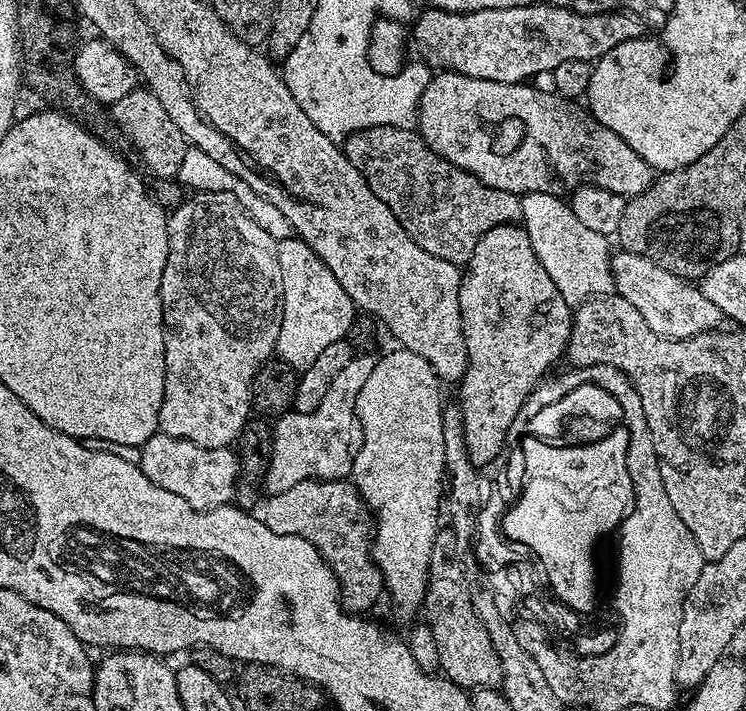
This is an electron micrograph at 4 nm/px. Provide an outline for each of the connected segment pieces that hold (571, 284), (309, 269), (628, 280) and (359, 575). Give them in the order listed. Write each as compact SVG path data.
M541 192L523 193L520 196L520 220L523 228L535 241L534 247L542 266L546 266L550 278L554 278L554 282L562 294L572 294L576 287L585 288L588 294L604 294L609 291L610 284L605 279L605 269L603 272L600 268L588 268L585 270L584 276L576 277L574 269L564 268L568 264L567 258L564 257L564 244L592 244L597 243L598 240L594 230L582 226L578 222L578 218L574 218L574 210L567 199Z
M291 236L277 241L277 246L278 266L282 275L283 314L276 339L275 355L277 359L284 360L284 352L296 352L296 365L293 369L301 372L310 366L314 358L318 358L318 355L322 354L331 343L347 337L347 332L356 317L356 307L350 296L346 294L346 290L342 289L342 284L331 273L330 268L310 250L310 246L303 239Z
M616 250L612 256L610 280L614 285L615 295L626 298L626 302L630 302L630 306L634 306L634 310L638 310L642 318L646 318L646 326L650 326L650 330L654 330L654 334L659 336L671 340L685 340L703 332L719 329L723 325L720 323L725 323L726 318L722 310L718 310L718 306L714 306L714 302L710 302L710 298L706 298L706 294L702 294L700 287L693 281L685 280L683 276L675 276L670 270L662 270L662 266L650 262L650 258L642 258L642 254Z
M307 480L290 490L271 493L259 505L261 522L278 534L306 538L322 554L340 584L340 601L347 612L368 614L385 595L384 575L372 560L374 518L355 483L343 480Z

